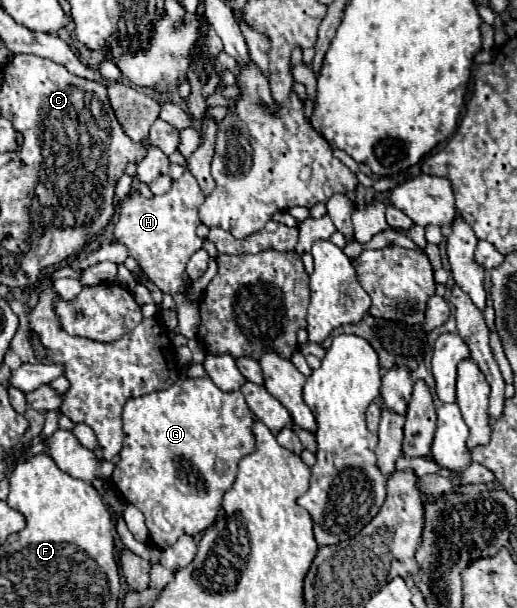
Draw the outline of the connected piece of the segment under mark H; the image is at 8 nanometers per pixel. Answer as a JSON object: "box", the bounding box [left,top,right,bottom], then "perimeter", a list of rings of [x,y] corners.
{"box":[114,170,204,294],"perimeter":[[[188,170],[180,180],[172,182],[172,188],[162,196],[144,198],[134,190],[120,202],[114,240],[128,248],[128,256],[134,258],[144,274],[166,294],[184,290],[184,268],[190,256],[202,248],[202,238],[196,234],[196,228],[200,226],[198,208],[202,202],[204,194]]]}

